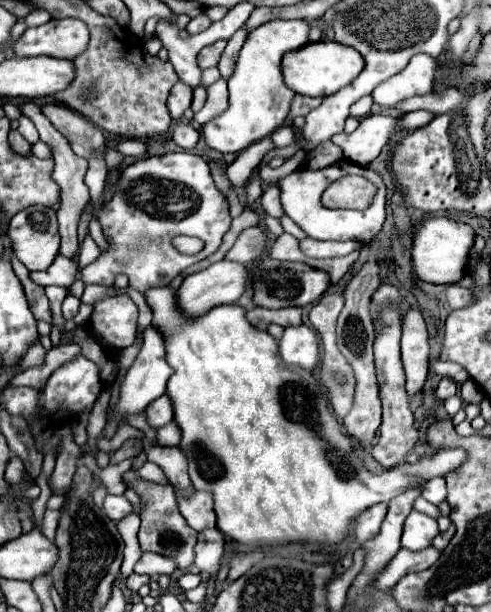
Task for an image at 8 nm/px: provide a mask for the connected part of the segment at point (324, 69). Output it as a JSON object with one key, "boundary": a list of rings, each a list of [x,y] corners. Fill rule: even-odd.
{"boundary":[[[335,41],[307,43],[303,49],[289,51],[283,57],[285,85],[291,87],[295,93],[309,95],[309,97],[333,95],[335,91],[349,85],[361,71],[363,71],[363,57],[359,55],[359,51]]]}

